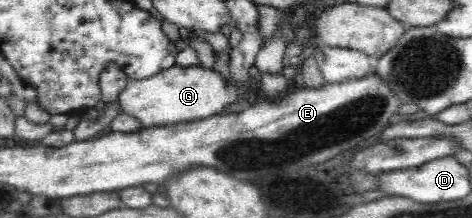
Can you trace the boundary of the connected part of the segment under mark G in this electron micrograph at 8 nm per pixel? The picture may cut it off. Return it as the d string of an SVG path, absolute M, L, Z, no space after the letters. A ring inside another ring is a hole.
M175 64L148 78L128 80L116 101L121 114L136 118L144 129L150 129L188 124L219 115L236 98L236 85L226 83L219 72L201 66L182 67Z

